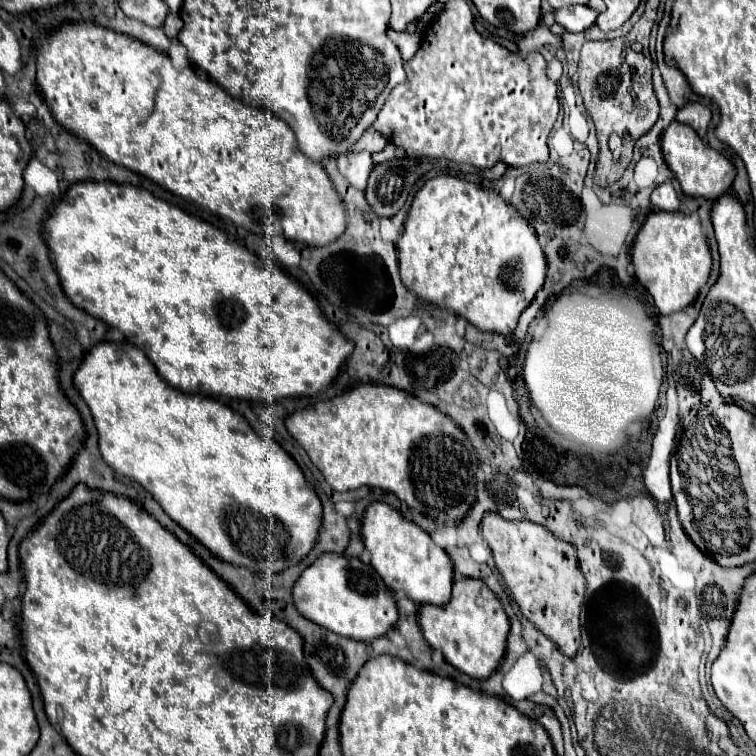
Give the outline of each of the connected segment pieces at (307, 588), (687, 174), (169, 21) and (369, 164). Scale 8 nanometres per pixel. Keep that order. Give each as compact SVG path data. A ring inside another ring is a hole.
M319 555L317 561L297 579L293 587L293 601L303 617L349 639L373 641L387 635L387 631L397 623L397 601L393 591L371 565L347 555Z
M673 121L669 125L669 129L663 133L661 139L661 151L665 157L665 163L669 165L669 169L675 173L681 191L689 197L705 197L705 199L717 199L725 193L729 193L733 179L737 175L735 165L719 151L715 151L713 147L709 147L701 137L697 137L697 133L679 121Z
M169 13L169 17L165 17L165 33L167 33L167 37L177 37L177 33L181 31L181 27L183 27L183 21L181 21L181 17L179 15L175 15L175 13Z
M349 151L349 153L343 153L343 157L337 157L337 165L339 165L339 171L343 173L343 177L359 191L365 191L365 185L367 185L367 179L369 179L369 173L373 169L373 161L371 161L371 153L365 153L365 151Z

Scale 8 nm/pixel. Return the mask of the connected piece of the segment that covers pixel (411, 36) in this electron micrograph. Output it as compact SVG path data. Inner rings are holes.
M389 29L387 35L391 37L391 41L397 43L403 61L409 61L409 59L415 55L415 51L419 49L419 45L421 45L421 35L417 35L417 33L409 33L409 31L397 33L397 31Z

